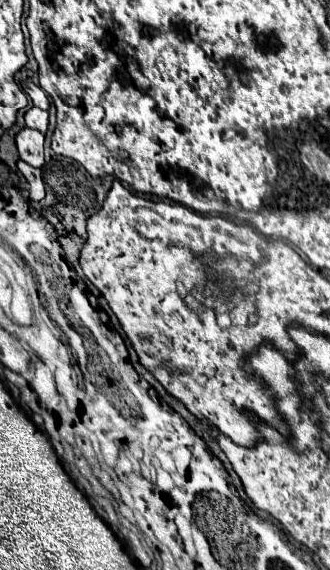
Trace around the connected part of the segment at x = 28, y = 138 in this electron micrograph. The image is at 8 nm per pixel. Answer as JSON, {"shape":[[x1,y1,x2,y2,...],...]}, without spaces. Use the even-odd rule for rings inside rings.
{"shape":[[24,127,16,135,16,147,22,161,26,161,32,167,44,165,44,135,36,129]]}

